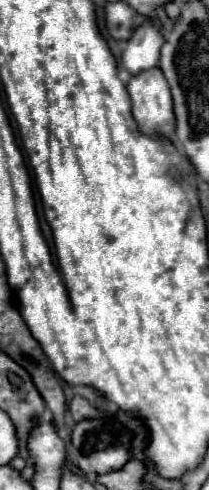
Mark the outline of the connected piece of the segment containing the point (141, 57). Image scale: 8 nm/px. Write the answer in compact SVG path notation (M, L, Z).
M140 25L132 33L122 53L122 67L130 75L138 75L144 69L156 67L162 45L164 45L164 37L154 25Z

